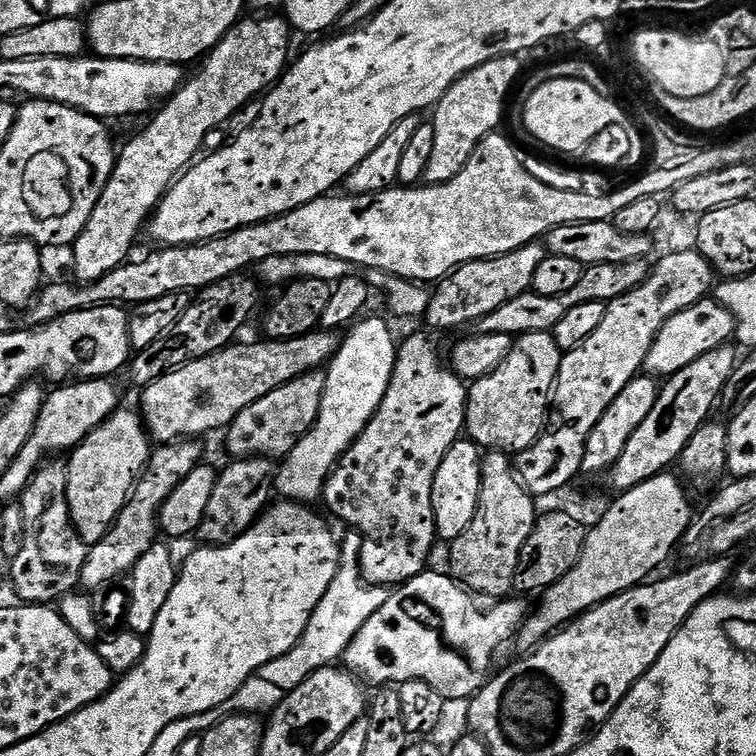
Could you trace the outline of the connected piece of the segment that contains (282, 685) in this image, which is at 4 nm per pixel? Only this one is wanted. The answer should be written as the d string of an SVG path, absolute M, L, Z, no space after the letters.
M348 534L345 540L343 537L342 544L340 569L334 574L334 580L330 582L322 602L318 602L302 638L286 654L266 662L266 666L259 670L259 676L266 678L266 682L278 686L285 694L306 682L306 678L310 678L310 674L314 674L318 669L335 665L343 657L358 630L366 626L370 614L377 612L390 594L387 587L366 584L360 576L360 558L357 555L360 546L359 536Z

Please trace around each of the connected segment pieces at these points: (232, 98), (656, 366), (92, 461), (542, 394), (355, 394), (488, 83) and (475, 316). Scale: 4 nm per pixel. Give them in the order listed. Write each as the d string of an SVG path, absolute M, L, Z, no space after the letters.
M260 14L255 18L241 19L240 23L234 25L213 46L212 51L199 61L200 69L193 76L191 73L179 90L163 101L159 109L161 112L124 149L119 149L116 165L113 166L110 178L94 206L94 214L90 214L90 222L86 222L82 234L70 248L72 268L77 276L75 279L81 285L98 282L98 278L110 274L129 259L128 251L131 250L136 235L139 232L141 235L142 229L168 193L168 189L175 184L177 176L201 155L200 147L203 146L204 139L219 124L226 123L239 108L246 107L255 96L263 97L284 75L290 64L288 32L290 33L290 25L280 14Z
M714 298L699 300L694 306L674 314L674 318L667 320L662 330L658 330L644 359L643 371L653 378L667 378L678 374L678 370L686 370L690 362L702 358L702 354L710 354L710 350L725 347L735 334L736 320L728 308Z
M124 411L113 412L111 418L98 425L79 446L71 449L67 457L69 460L66 460L72 524L80 540L89 546L106 538L118 514L126 506L138 474L144 471L154 451L141 413Z
M522 332L512 341L512 349L498 367L480 380L471 381L468 388L468 405L464 415L467 439L479 444L481 449L519 454L546 431L546 421L552 407L552 394L560 373L561 350L551 332Z
M367 316L357 319L347 329L348 337L345 335L341 339L339 350L326 368L318 418L279 465L274 488L281 497L307 505L319 501L329 474L344 452L350 450L352 443L360 437L362 430L366 430L370 418L374 418L378 406L382 406L382 398L386 398L396 365L398 340L392 337L386 321Z
M519 55L499 56L490 62L482 62L470 70L458 82L446 90L446 94L436 103L430 116L434 126L434 150L430 162L426 165L423 183L445 184L461 172L462 166L470 162L470 154L482 142L482 138L493 135L504 116L504 103L508 100L508 91L521 79Z
M537 242L505 256L491 256L489 260L475 260L462 265L435 285L426 313L427 327L460 328L463 324L475 325L486 318L486 314L494 314L502 302L510 302L510 298L518 298L518 294L531 289L538 266L542 266L548 255L547 247Z

